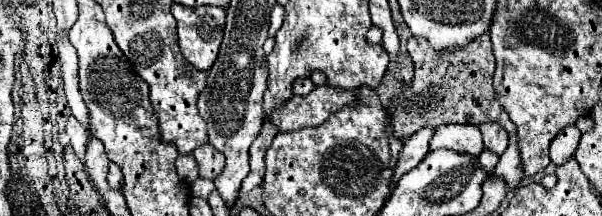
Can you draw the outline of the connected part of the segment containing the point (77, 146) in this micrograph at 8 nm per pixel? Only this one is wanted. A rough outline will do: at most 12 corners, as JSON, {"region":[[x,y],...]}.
{"region":[[70,115],[66,133],[76,157],[86,155],[86,141],[90,137],[86,127]]}

